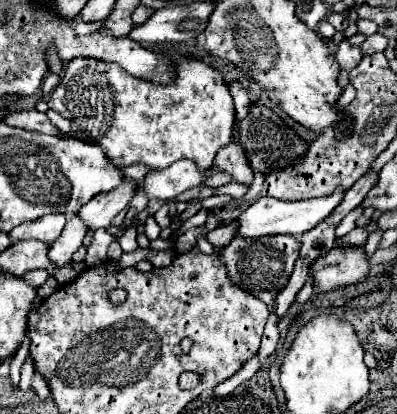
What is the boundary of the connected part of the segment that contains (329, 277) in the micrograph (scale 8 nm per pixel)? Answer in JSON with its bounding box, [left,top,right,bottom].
[310,251,368,291]

